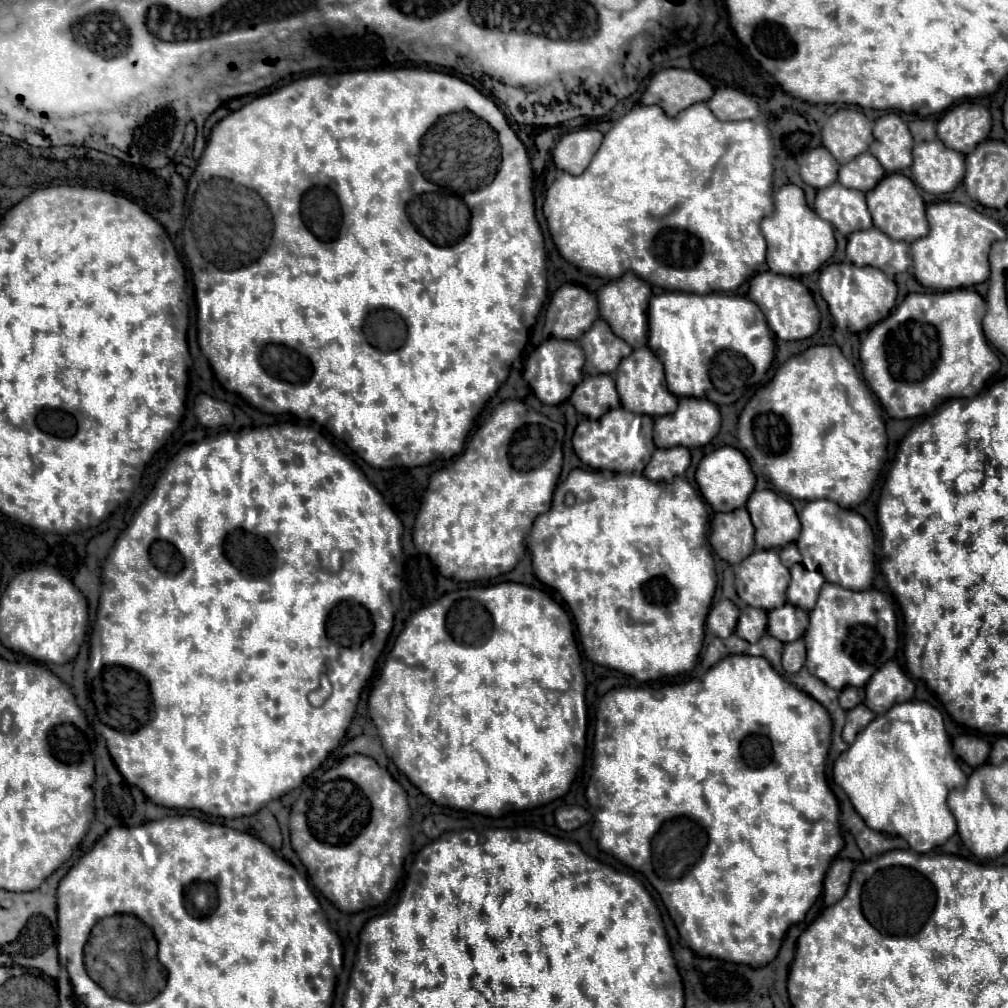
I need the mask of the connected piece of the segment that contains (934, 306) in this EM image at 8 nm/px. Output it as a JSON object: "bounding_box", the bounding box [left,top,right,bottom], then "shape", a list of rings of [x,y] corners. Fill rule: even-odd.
{"bounding_box":[861,290,1001,418],"shape":[[[949,290],[931,294],[907,294],[889,318],[875,324],[861,342],[863,376],[891,418],[917,418],[931,414],[949,398],[977,396],[1001,362],[985,340],[981,320],[987,304],[975,290]]]}

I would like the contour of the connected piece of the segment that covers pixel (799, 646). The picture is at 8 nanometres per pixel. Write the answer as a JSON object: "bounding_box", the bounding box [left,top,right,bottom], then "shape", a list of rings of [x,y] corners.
{"bounding_box":[783,640,805,672],"shape":[[[795,640],[785,646],[783,650],[783,670],[785,672],[799,672],[805,664],[805,644],[803,640]]]}

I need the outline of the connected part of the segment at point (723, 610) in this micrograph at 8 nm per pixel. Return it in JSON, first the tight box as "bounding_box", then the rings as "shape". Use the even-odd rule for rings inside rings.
{"bounding_box":[707,600,739,638],"shape":[[[721,600],[711,608],[707,616],[707,628],[719,638],[727,638],[729,634],[733,634],[737,618],[739,618],[739,608],[731,600]]]}

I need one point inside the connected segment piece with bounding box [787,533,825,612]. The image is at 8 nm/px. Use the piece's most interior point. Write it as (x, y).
(806, 581)

